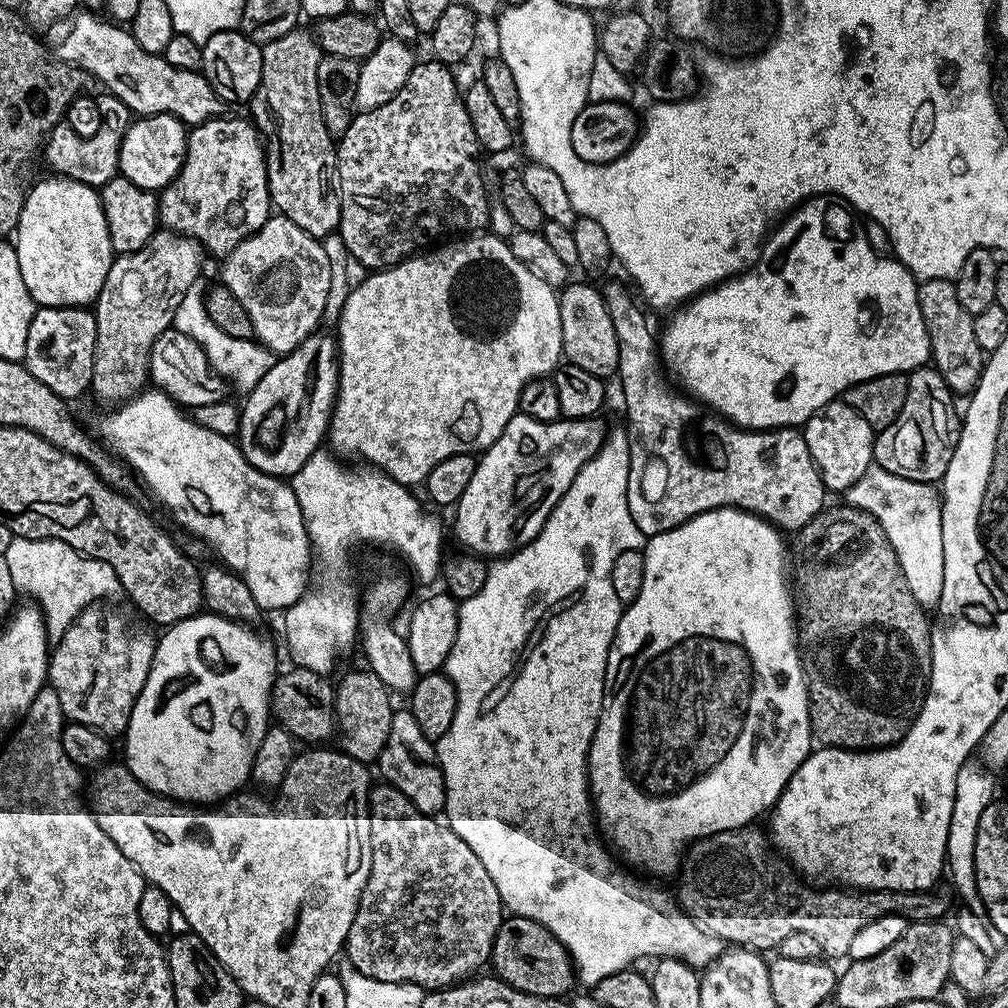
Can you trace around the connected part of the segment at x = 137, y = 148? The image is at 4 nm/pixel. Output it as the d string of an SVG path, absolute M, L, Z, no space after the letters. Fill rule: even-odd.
M154 114L133 119L122 138L119 175L134 182L134 186L159 193L176 177L178 170L182 170L188 133L189 129L184 121L171 114Z

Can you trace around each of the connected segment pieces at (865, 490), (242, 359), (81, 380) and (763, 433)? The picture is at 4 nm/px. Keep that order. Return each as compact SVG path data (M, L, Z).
M875 466L866 470L862 478L846 493L847 503L853 508L873 516L882 526L910 586L910 594L926 610L935 609L942 598L942 578L944 577L944 559L942 558L942 496L931 484L914 482L910 478L898 478L890 470Z
M194 283L190 286L190 290L186 290L182 302L176 308L176 320L183 325L182 331L190 338L194 338L194 342L198 342L198 346L202 346L210 366L225 382L231 385L235 391L237 388L241 394L250 393L272 368L274 354L255 339L230 338L230 334L218 330L218 326L214 326L214 322L210 322L210 314L206 314L205 293L202 288L200 292L200 287L199 283Z
M37 307L26 337L23 365L42 382L50 386L66 402L87 393L92 387L94 350L96 349L96 317L87 307L42 308Z
M612 280L608 285L603 285L602 291L606 310L610 310L610 318L614 318L614 334L618 334L620 347L618 376L621 379L620 388L624 391L624 412L628 415L626 435L630 454L628 505L630 518L634 518L638 530L642 530L646 538L651 538L674 530L698 514L715 508L740 508L744 512L753 512L785 533L795 533L805 528L816 515L824 511L826 489L804 441L803 431L796 428L737 428L687 395L676 396L677 389L667 379L663 380L666 372L662 367L658 340L654 332L652 336L652 328L644 317L645 309L635 295L632 297L628 293L629 285L625 284Z

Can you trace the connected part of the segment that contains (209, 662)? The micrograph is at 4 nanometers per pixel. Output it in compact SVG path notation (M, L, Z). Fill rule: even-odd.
M197 614L177 624L169 624L163 629L164 637L156 640L156 653L152 659L150 674L146 678L146 686L142 686L142 694L138 694L134 702L134 710L122 736L125 756L123 759L126 761L126 767L134 774L134 778L138 778L138 782L142 782L152 792L158 792L161 796L168 796L171 800L187 802L193 806L212 806L217 802L223 802L229 796L239 793L249 783L254 754L258 754L258 746L270 727L272 684L278 675L276 652L272 649L271 642L263 640L260 636L224 636L224 627L226 621L222 616Z

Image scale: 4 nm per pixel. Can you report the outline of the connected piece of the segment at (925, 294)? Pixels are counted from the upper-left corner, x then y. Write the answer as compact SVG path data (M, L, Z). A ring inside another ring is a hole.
M922 280L919 281L916 293L924 319L923 331L928 332L928 344L932 347L931 363L942 374L953 393L971 393L980 382L986 356L974 339L972 315L962 310L962 302L958 302L955 283L952 280Z

